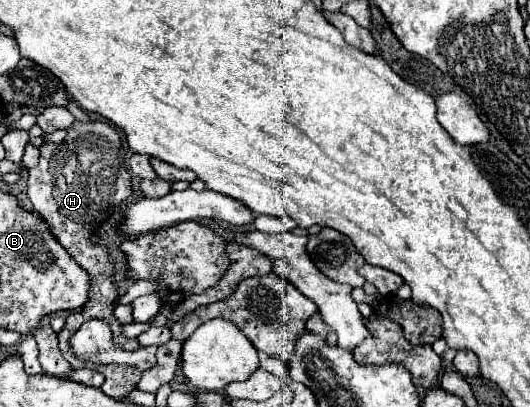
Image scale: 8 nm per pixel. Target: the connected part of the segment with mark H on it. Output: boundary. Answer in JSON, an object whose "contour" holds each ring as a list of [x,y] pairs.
{"contour":[[[92,119],[90,123],[74,121],[70,129],[66,129],[66,137],[60,143],[46,143],[40,147],[40,163],[28,171],[28,197],[34,205],[34,211],[50,225],[52,235],[60,241],[60,245],[76,259],[76,263],[90,275],[88,301],[82,307],[82,313],[70,313],[66,317],[66,325],[60,339],[62,355],[72,363],[74,357],[70,353],[70,337],[78,331],[78,327],[90,319],[106,321],[112,329],[112,341],[124,349],[138,349],[136,339],[124,339],[120,333],[120,321],[112,315],[118,291],[114,289],[114,265],[110,263],[110,255],[100,245],[92,245],[92,231],[108,217],[110,209],[122,207],[130,195],[130,173],[124,167],[124,147],[118,131],[100,119]]]}

